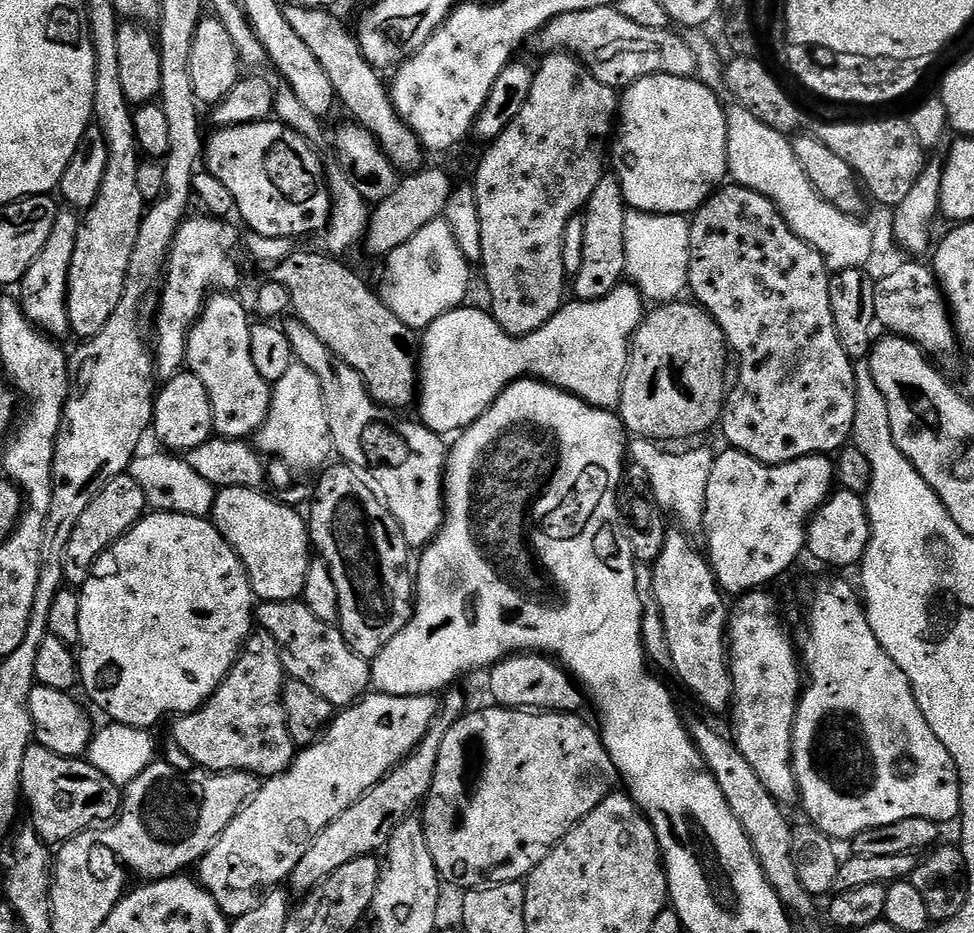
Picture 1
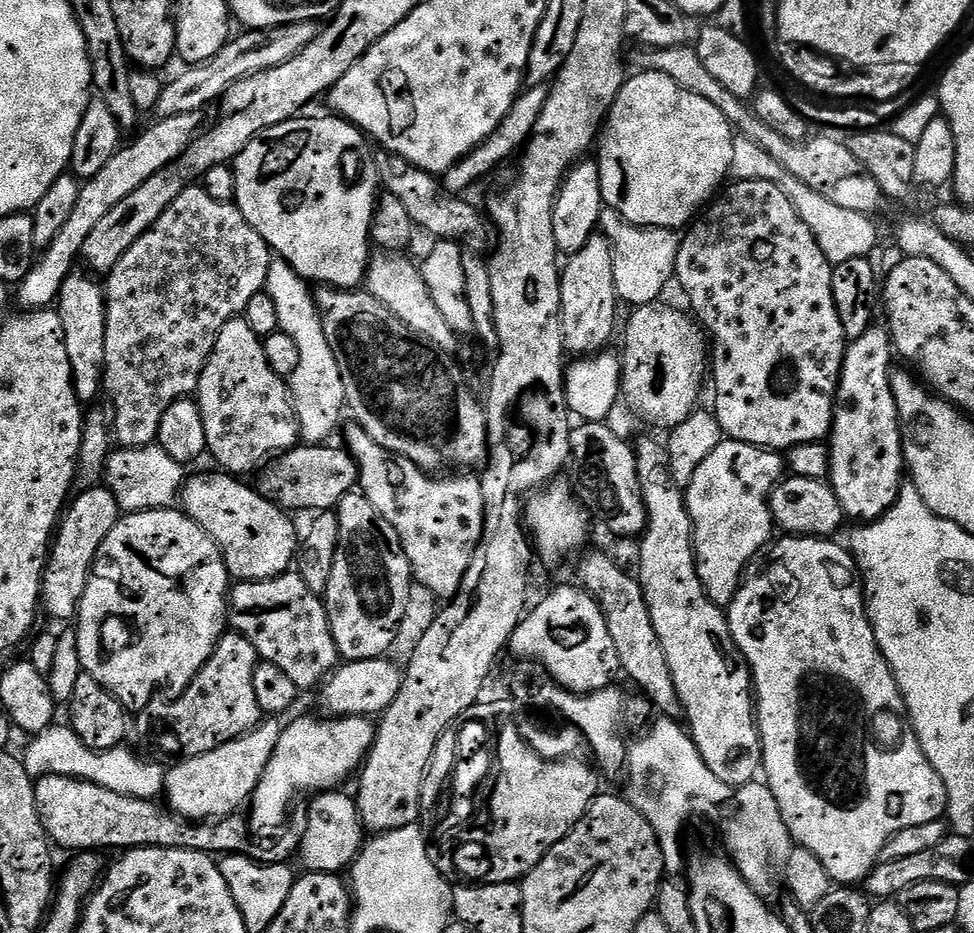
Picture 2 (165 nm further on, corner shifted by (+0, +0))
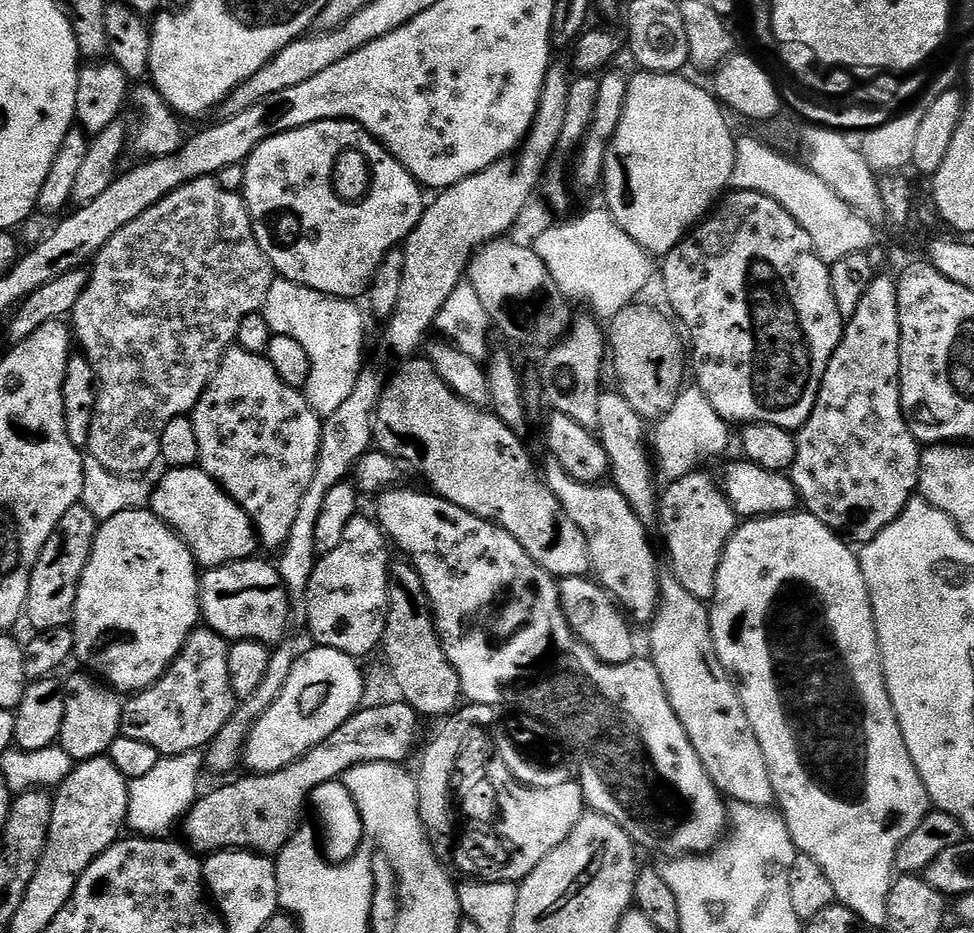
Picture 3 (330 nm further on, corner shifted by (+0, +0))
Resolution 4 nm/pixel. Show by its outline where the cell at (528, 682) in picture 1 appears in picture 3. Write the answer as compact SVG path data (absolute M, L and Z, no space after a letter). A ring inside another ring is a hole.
M566 576L559 581L560 608L572 627L572 633L587 646L603 664L625 664L637 655L633 625L614 603L612 596L595 579L588 576Z

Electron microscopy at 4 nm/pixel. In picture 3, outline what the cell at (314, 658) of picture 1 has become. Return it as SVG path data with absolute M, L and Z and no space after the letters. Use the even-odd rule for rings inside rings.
M260 559L233 560L223 568L207 569L200 581L200 611L203 623L229 642L258 640L279 646L285 643L288 615L294 604L288 599L279 567Z

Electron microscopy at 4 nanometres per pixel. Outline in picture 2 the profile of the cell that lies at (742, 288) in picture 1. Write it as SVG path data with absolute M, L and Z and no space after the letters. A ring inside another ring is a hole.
M768 179L736 180L729 183L715 197L711 207L683 233L674 276L677 281L680 279L680 284L684 287L689 302L692 303L691 311L695 319L703 325L710 337L712 347L710 376L711 379L716 379L714 414L718 418L725 437L729 440L753 444L759 448L790 450L799 444L814 444L823 441L832 431L832 419L836 415L836 391L840 388L840 371L844 365L846 337L842 330L842 318L838 318L838 310L834 306L834 290L832 289L834 265L827 260L826 254L820 248L813 225L808 225L800 217L800 212L792 205L791 198L774 181Z

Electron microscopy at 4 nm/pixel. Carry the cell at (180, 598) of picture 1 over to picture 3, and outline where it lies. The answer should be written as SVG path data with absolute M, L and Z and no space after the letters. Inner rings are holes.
M135 508L126 510L122 514L114 514L114 518L103 521L97 527L96 541L92 547L92 553L88 559L86 570L82 574L80 584L77 586L78 598L74 606L72 615L71 630L74 634L76 643L75 659L81 660L85 664L89 673L95 674L104 684L111 686L120 694L135 694L141 692L144 688L149 688L158 678L166 674L166 670L178 658L178 654L188 645L190 634L201 623L202 613L200 611L200 581L201 573L198 571L198 565L192 556L192 551L188 549L187 544L177 532L168 524L163 524L151 510Z

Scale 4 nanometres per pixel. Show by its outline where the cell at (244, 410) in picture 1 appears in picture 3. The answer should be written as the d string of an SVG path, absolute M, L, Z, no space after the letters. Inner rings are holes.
M233 346L224 353L218 374L214 374L210 386L206 386L198 406L190 413L190 419L198 437L199 467L252 517L263 547L265 544L275 550L283 549L318 466L324 429L322 417L311 408L301 389L286 386L286 382L278 378L278 370L270 366L267 355L259 356Z

